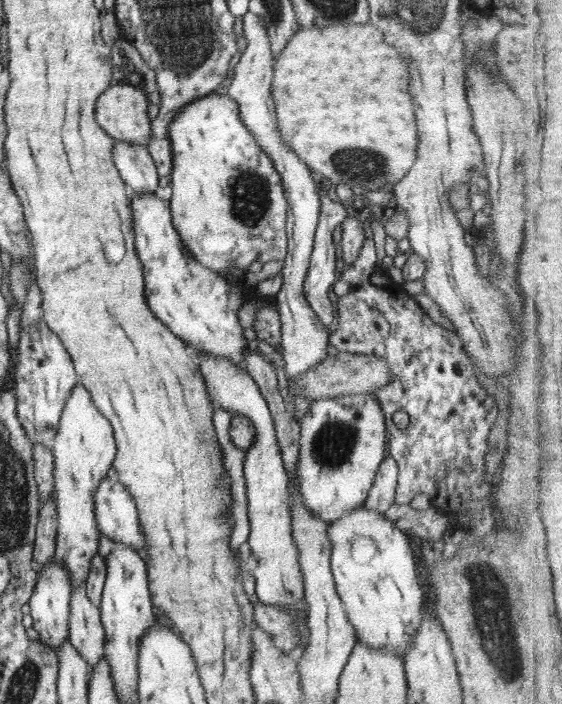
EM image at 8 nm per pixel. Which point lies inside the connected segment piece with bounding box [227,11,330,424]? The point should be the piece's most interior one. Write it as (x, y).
(304, 342)

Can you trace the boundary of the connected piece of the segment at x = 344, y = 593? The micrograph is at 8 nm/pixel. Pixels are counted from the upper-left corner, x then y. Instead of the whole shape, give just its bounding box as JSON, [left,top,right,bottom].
[327,507,422,658]

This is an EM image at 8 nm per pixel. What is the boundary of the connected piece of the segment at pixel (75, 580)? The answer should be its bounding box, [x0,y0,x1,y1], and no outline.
[50,384,116,592]

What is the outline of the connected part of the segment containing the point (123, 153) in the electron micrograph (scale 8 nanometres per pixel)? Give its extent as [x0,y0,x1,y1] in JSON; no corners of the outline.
[112,140,158,192]

